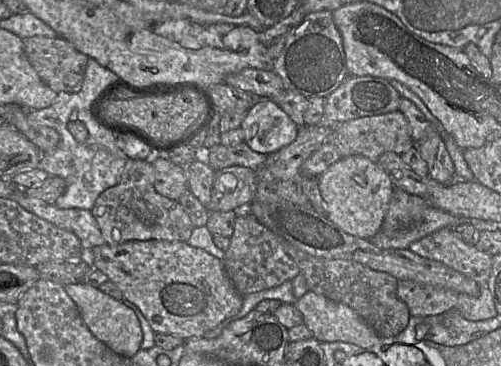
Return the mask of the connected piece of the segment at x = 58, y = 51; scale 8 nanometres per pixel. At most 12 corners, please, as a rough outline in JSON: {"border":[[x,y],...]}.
{"border":[[63,38],[23,40],[54,92],[81,90],[89,57]]}

